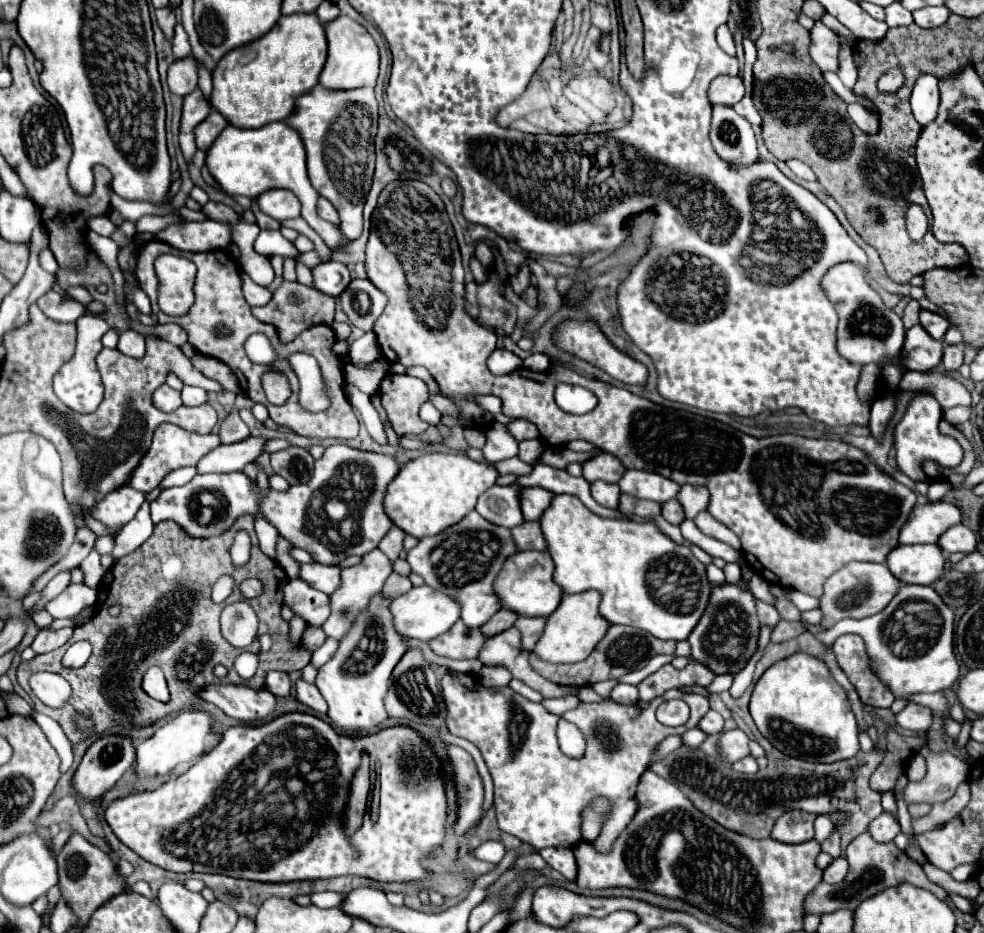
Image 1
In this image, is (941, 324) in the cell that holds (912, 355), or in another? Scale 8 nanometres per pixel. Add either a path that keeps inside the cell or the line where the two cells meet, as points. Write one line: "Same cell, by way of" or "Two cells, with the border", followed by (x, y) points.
Two cells, with the border (920, 324), (927, 331), (927, 334), (931, 336), (931, 338), (935, 338), (935, 340), (942, 340)

